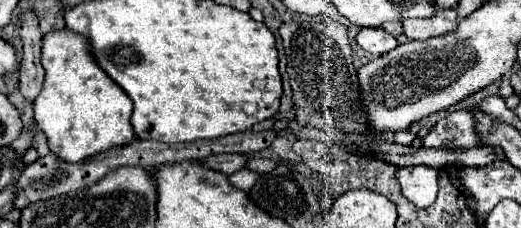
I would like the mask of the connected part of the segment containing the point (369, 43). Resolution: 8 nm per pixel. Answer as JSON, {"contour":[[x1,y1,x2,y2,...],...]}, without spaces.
{"contour":[[362,28,358,32,356,40,366,52,370,52,374,56,382,56,398,46,398,40,382,28]]}

